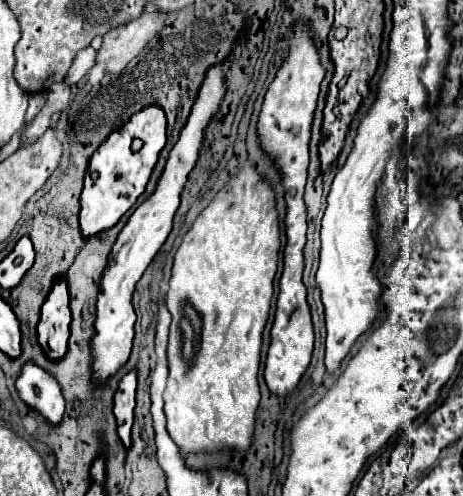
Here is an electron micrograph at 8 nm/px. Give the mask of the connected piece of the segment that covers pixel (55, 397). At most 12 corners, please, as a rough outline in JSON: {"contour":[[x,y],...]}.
{"contour":[[33,362],[17,378],[17,392],[53,426],[65,400],[57,380]]}

